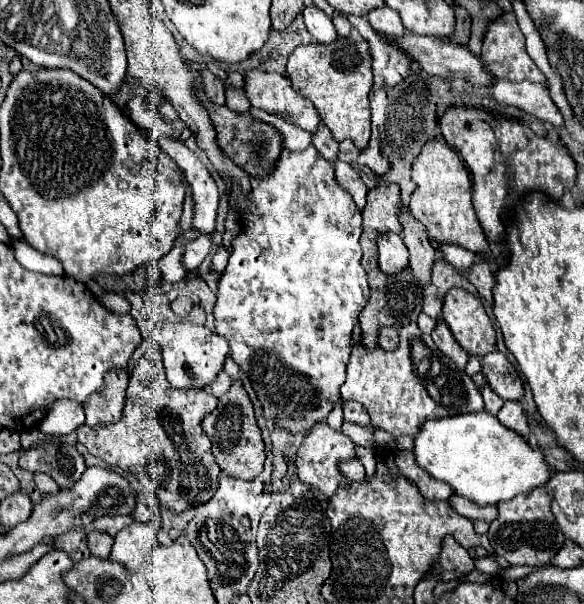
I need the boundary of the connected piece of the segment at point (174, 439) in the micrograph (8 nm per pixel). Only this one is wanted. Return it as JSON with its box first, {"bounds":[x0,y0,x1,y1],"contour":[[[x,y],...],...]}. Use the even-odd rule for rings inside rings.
{"bounds":[77,344,219,514],"contour":[[[155,344],[135,364],[135,370],[133,370],[129,386],[127,386],[125,408],[123,408],[121,420],[117,424],[109,424],[109,426],[101,426],[101,428],[91,428],[91,426],[83,424],[77,430],[77,440],[93,456],[105,460],[109,466],[117,466],[125,472],[131,472],[145,490],[151,490],[157,494],[161,506],[179,514],[187,508],[207,502],[215,494],[217,480],[219,480],[219,466],[215,464],[215,460],[211,456],[211,442],[207,440],[207,434],[201,428],[203,418],[209,416],[209,412],[215,410],[215,406],[217,406],[215,396],[207,394],[205,390],[203,392],[175,392],[175,390],[167,388],[161,352],[159,352],[159,346]]]}

